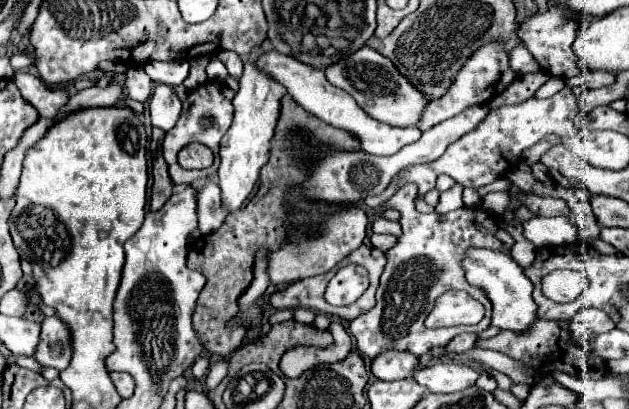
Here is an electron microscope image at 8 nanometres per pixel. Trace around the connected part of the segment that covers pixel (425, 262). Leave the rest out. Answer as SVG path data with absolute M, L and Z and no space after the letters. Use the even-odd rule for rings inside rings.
M405 183L403 187L397 189L397 193L391 199L387 199L381 205L381 211L397 209L401 213L399 223L401 223L403 235L399 237L399 243L391 251L387 251L387 265L379 281L375 307L359 315L359 319L351 321L351 333L355 335L359 349L365 351L369 357L375 357L385 349L409 351L421 357L423 353L435 347L445 347L455 335L463 331L481 333L491 325L491 301L481 287L473 287L465 279L465 269L461 263L467 249L471 247L483 247L491 251L509 253L509 249L497 239L497 231L501 229L499 219L483 217L483 209L473 210L467 207L461 207L446 215L439 215L436 212L423 215L423 213L417 213L415 209L415 195L417 195L417 185ZM449 289L463 289L471 297L481 301L485 307L485 317L471 327L461 325L461 327L447 327L447 329L427 329L423 325L425 317L435 307L435 299L447 293Z

